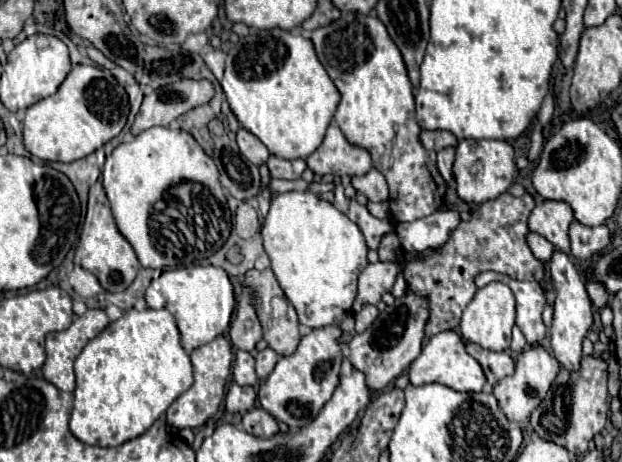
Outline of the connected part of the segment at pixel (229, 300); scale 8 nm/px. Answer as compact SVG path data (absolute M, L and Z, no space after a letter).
M210 257L190 267L178 267L164 271L153 280L145 291L147 306L151 309L168 309L176 317L176 325L182 335L182 347L192 353L196 347L210 343L222 335L234 311L234 291L228 273L210 263Z

